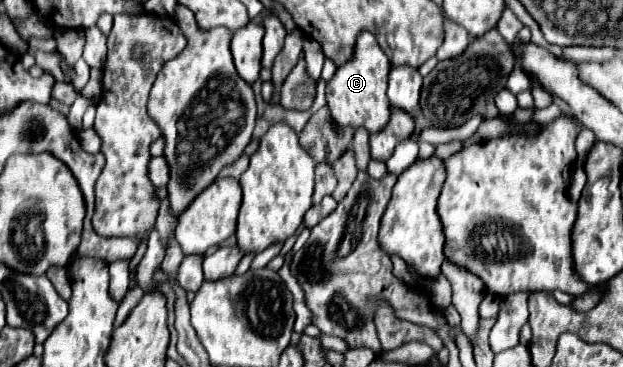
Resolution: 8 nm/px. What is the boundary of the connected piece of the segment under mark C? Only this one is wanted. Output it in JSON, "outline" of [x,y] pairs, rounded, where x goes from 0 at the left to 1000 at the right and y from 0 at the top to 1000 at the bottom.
{"outline":[[[579,82],[567,125],[563,169],[547,174],[535,213],[525,223],[525,289],[541,343],[583,343],[592,360],[608,360],[624,332],[624,267],[618,256],[624,185],[628,169],[612,136],[605,104],[589,82]]]}

